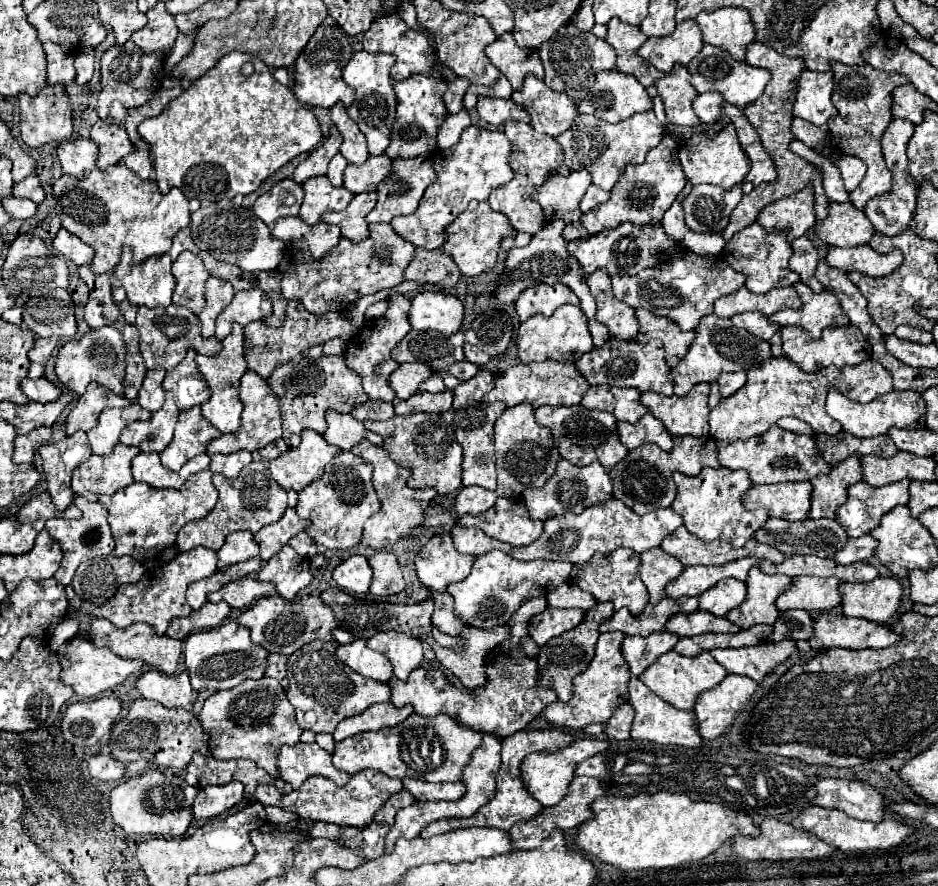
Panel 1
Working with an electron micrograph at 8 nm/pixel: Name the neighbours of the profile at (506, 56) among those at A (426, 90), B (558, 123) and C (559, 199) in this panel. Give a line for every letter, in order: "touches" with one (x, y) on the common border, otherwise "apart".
A: apart
B: touches (525, 78)
C: apart

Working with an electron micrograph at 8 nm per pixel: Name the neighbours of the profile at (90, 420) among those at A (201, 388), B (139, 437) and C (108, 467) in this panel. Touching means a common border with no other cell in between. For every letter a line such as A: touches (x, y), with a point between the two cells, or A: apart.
A: apart
B: apart
C: apart

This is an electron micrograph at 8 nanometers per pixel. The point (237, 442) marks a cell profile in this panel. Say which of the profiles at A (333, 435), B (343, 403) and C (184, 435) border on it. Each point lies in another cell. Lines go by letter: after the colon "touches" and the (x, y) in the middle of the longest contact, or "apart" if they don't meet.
A: apart
B: touches (280, 405)
C: touches (212, 440)

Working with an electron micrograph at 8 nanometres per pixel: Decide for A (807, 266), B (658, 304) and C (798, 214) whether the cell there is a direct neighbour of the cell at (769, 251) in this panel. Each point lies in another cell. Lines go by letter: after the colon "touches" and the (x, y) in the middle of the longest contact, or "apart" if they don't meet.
A: touches (788, 263)
B: touches (733, 268)
C: touches (774, 231)

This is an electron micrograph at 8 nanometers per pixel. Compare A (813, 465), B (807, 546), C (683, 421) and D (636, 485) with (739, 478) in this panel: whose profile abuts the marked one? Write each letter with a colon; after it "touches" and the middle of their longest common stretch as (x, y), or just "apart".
A: touches (739, 469)
B: touches (759, 528)
C: apart
D: touches (686, 475)

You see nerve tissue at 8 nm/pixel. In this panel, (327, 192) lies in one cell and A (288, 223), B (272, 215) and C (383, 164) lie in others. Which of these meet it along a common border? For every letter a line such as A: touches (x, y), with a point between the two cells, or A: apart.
A: touches (307, 223)
B: touches (302, 199)
C: touches (348, 190)

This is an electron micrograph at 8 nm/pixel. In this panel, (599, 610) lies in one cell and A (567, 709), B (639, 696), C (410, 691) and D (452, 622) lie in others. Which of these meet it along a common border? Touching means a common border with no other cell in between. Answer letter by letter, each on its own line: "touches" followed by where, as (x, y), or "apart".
A: touches (580, 673)
B: apart
C: touches (538, 681)
D: apart

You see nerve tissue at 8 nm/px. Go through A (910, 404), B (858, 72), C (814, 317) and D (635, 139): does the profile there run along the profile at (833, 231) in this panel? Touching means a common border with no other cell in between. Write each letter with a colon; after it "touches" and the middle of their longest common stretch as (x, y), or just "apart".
A: apart
B: touches (855, 206)
C: apart
D: apart

